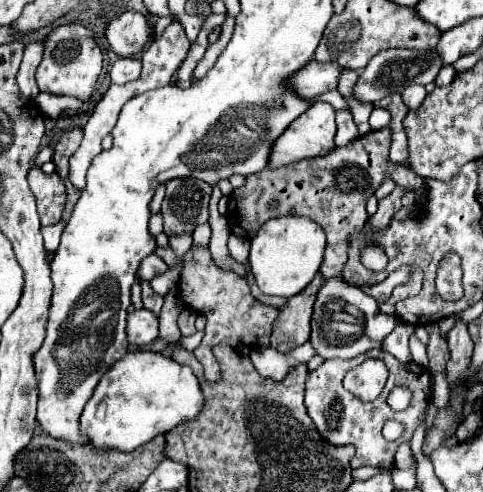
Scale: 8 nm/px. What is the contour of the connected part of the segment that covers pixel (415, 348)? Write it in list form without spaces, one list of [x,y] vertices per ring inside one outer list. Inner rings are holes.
[[[411,337],[409,339],[409,347],[411,347],[411,355],[413,355],[413,361],[421,367],[427,367],[429,361],[427,361],[427,353],[425,353],[425,345],[417,339],[417,337]]]

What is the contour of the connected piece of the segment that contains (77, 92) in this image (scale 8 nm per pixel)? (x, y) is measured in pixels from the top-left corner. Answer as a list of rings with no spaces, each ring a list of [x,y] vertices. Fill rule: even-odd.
[[[79,23],[61,25],[53,29],[45,39],[45,53],[43,61],[37,67],[35,79],[41,91],[55,95],[71,95],[81,101],[87,101],[95,89],[101,67],[103,67],[103,55],[93,39],[93,31],[89,31]]]

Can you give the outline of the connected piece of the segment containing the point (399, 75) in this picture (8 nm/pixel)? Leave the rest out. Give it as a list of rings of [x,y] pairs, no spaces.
[[[387,49],[375,55],[367,67],[361,71],[355,87],[353,87],[353,97],[359,103],[375,103],[391,93],[401,93],[407,85],[427,85],[435,81],[439,69],[443,67],[437,51],[407,51],[407,49]]]

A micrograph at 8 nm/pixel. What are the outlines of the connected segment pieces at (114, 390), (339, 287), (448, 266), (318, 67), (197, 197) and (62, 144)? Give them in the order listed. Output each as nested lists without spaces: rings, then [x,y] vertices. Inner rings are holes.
[[[133,351],[127,353],[123,359],[111,365],[97,383],[91,399],[87,401],[87,407],[81,415],[81,429],[83,435],[87,435],[89,445],[93,449],[107,449],[107,451],[121,451],[131,453],[137,447],[149,443],[153,437],[171,431],[185,419],[193,419],[203,405],[203,395],[199,389],[199,381],[193,375],[193,371],[185,365],[175,363],[169,357],[163,357],[161,353],[153,351]]]
[[[327,279],[321,287],[311,319],[311,345],[323,359],[353,359],[369,349],[381,347],[383,339],[395,329],[399,319],[379,311],[377,301],[363,293],[355,285],[347,285],[341,279]]]
[[[449,253],[437,273],[437,293],[445,301],[459,301],[463,297],[463,285],[461,285],[461,259],[457,253]]]
[[[311,61],[307,63],[307,67],[291,73],[285,81],[287,87],[291,87],[295,93],[301,95],[301,99],[311,99],[331,89],[337,89],[339,73],[341,73],[339,65]]]
[[[195,177],[167,181],[167,193],[161,207],[165,219],[165,233],[193,233],[197,225],[209,219],[209,197],[211,185]]]
[[[71,129],[67,133],[61,135],[61,139],[55,145],[55,153],[53,153],[53,163],[55,163],[55,173],[61,175],[61,179],[67,179],[67,159],[75,153],[75,149],[79,147],[83,139],[83,129]]]

